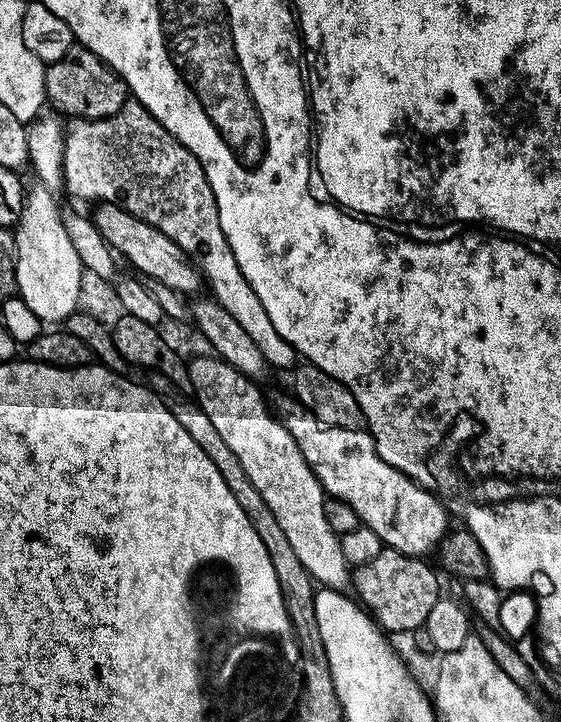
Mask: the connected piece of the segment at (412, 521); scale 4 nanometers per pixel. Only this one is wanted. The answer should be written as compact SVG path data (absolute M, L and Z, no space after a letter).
M295 398L278 401L274 404L274 412L286 430L290 430L290 438L298 442L302 458L306 458L310 470L314 470L325 493L333 500L346 502L346 506L354 506L354 514L358 514L361 525L374 530L381 545L421 558L427 557L439 545L450 528L449 513L441 497L382 462L371 432L359 428L329 428Z

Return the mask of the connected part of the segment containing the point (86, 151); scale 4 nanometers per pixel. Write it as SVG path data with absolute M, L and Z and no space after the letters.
M130 98L122 106L122 110L118 110L118 114L114 114L105 120L78 120L73 119L67 125L66 135L64 137L64 178L63 183L76 196L81 196L84 200L96 200L95 202L103 202L106 204L116 204L119 208L125 208L130 214L134 214L139 220L150 222L150 226L160 228L162 234L166 234L166 238L170 238L174 242L178 242L178 246L189 256L196 265L203 283L209 288L211 295L217 302L224 307L226 314L230 314L230 318L235 318L242 326L242 330L246 330L246 334L250 334L250 338L254 342L254 346L258 346L258 350L262 350L262 358L266 358L269 369L276 368L295 369L298 364L298 353L294 350L294 346L290 346L290 342L286 342L286 338L282 338L282 334L278 334L278 330L274 330L274 322L270 322L270 318L266 318L266 309L262 307L262 302L258 302L258 294L254 294L254 286L250 286L250 282L246 282L246 274L242 274L242 270L238 266L238 258L234 258L234 250L230 250L230 242L226 238L226 234L222 234L222 222L218 218L218 206L214 194L210 190L210 182L206 178L206 174L202 170L202 166L198 162L198 158L194 158L194 154L190 154L190 150L186 146L182 146L182 142L178 142L168 133L166 126L162 126L162 122L158 122L158 118L154 118L150 114L150 110L146 110L134 98Z

